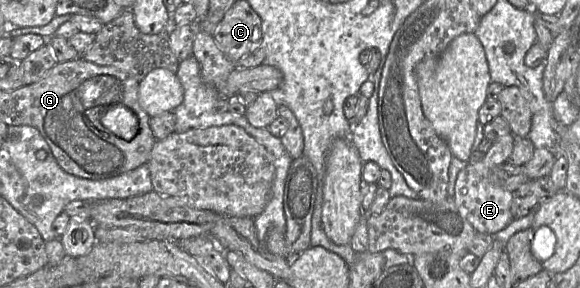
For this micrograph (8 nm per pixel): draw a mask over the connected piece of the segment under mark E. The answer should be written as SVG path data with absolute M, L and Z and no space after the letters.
M512 133L503 136L499 141L492 144L481 161L468 164L458 173L452 201L476 232L494 235L503 230L513 220L516 220L513 219L511 214L512 192L495 186L489 180L489 172L493 167L508 162L514 143L515 137Z

